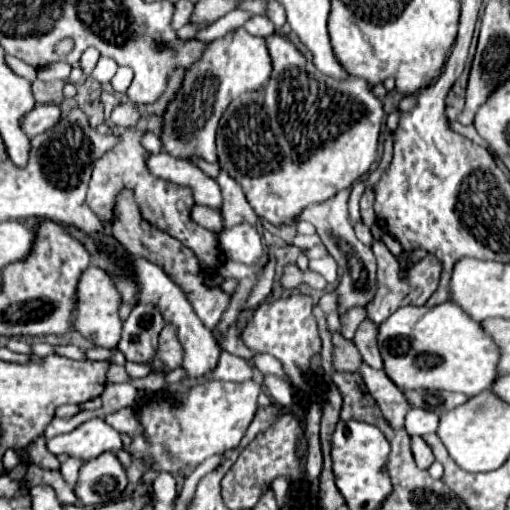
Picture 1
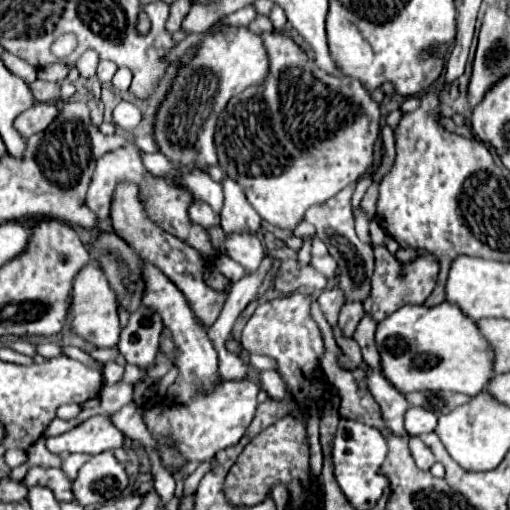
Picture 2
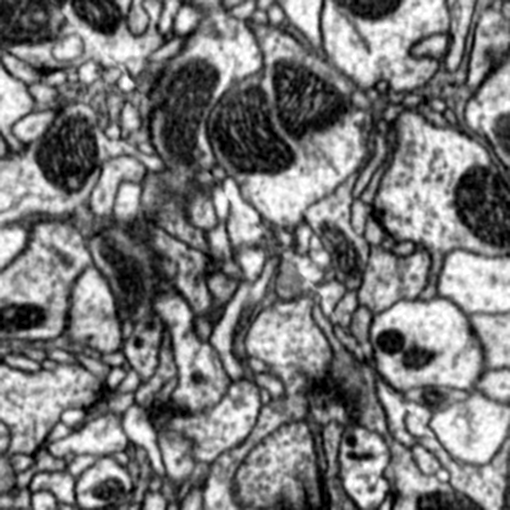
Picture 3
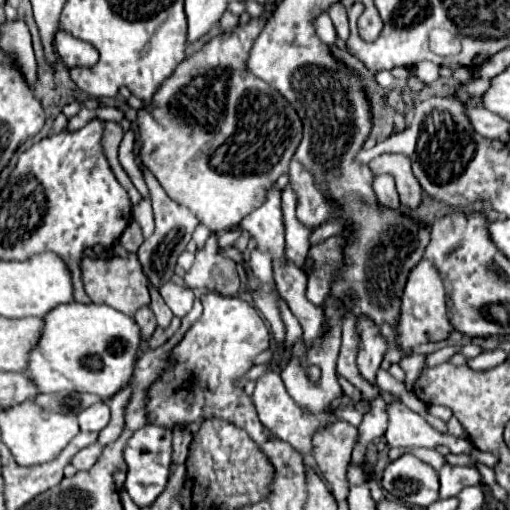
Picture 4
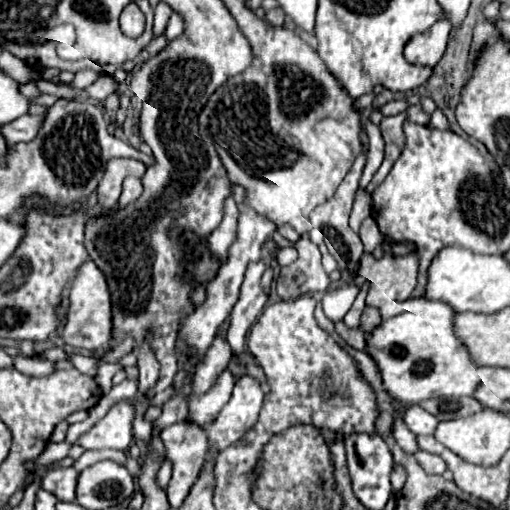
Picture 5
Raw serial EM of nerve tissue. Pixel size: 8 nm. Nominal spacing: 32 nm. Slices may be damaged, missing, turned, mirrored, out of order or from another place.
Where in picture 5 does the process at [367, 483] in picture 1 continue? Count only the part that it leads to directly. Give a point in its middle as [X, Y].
[370, 460]

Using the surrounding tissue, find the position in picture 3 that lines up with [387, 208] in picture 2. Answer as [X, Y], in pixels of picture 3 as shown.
[383, 204]

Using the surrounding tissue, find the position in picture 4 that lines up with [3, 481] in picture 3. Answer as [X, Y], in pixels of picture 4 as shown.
[509, 477]

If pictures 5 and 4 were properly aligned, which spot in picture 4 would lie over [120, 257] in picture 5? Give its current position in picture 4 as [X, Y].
[396, 252]

